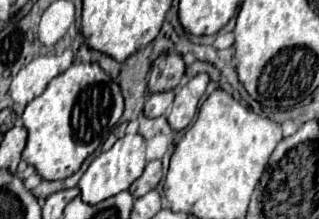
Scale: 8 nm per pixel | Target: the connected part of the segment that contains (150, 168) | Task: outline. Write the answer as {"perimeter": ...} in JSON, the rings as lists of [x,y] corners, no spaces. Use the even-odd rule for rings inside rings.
{"perimeter":[[[152,160],[152,162],[146,164],[144,174],[130,186],[128,192],[130,192],[134,198],[140,198],[140,196],[144,196],[146,192],[154,190],[154,188],[158,186],[160,178],[162,178],[162,162],[160,162],[160,160]]]}

